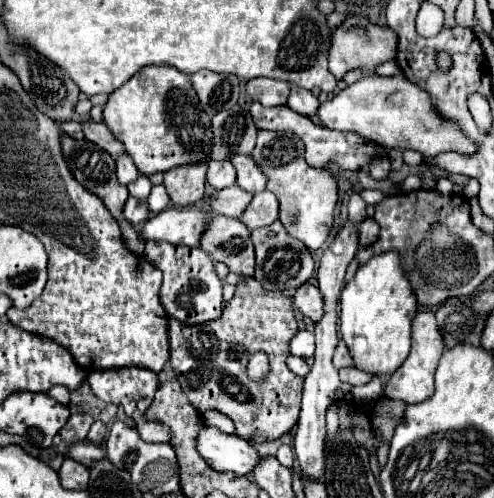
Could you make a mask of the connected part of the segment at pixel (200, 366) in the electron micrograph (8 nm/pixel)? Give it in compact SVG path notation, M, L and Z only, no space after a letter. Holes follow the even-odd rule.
M240 276L234 298L224 304L222 316L214 322L186 326L170 318L170 364L186 398L200 414L216 408L234 420L236 434L244 440L276 440L290 432L300 414L304 378L286 366L288 342L296 330L298 324L290 298L278 290L264 290L252 276ZM258 350L264 350L270 358L270 378L264 386L252 384L246 376L246 362Z

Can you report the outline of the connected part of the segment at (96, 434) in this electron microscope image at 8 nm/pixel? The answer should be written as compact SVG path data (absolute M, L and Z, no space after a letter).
M94 422L92 424L92 428L90 428L90 432L88 432L88 436L86 436L86 442L92 442L92 444L96 444L96 446L100 446L102 442L104 442L104 436L106 436L106 426L102 424L102 422Z

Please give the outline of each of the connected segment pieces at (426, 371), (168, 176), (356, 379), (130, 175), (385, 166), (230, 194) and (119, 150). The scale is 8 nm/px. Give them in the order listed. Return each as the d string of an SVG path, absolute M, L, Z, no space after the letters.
M424 310L418 312L412 320L412 348L408 358L404 360L404 364L398 368L398 372L394 372L384 388L384 394L392 400L402 400L406 404L418 404L424 402L426 398L430 398L434 394L434 374L438 368L438 360L444 354L444 342L442 336L438 332L436 326L436 318L434 312Z
M198 162L198 166L176 166L164 174L164 186L176 206L198 204L206 190L206 166L208 162Z
M354 366L340 370L340 380L342 380L342 382L348 382L348 384L352 384L352 386L362 386L362 384L370 382L370 378L372 378L370 374L366 374L366 372L362 372L362 370L356 370Z
M128 154L120 156L116 160L116 164L118 164L118 182L122 182L124 186L128 186L130 182L134 182L134 178L140 176L140 172L136 170L136 166L134 166L132 158L128 158Z
M386 156L372 160L372 164L370 164L370 176L374 180L384 180L388 174L390 174L390 160Z
M230 186L210 194L210 198L206 200L206 208L222 216L238 218L244 212L244 208L250 204L250 200L252 200L250 192L244 192L238 186Z
M88 118L82 120L82 128L84 128L84 136L86 140L98 144L102 150L106 150L112 158L118 158L118 154L124 154L124 146L112 136L112 132L106 128L104 122L92 122Z

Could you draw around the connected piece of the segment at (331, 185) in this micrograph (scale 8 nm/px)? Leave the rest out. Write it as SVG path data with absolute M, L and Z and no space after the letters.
M258 130L252 158L266 174L268 190L280 200L280 220L286 224L286 230L304 242L308 250L318 250L326 242L338 200L338 186L332 172L310 168L304 160L302 140L290 132Z

